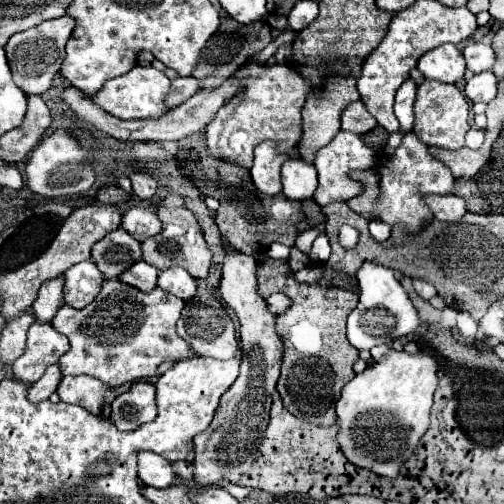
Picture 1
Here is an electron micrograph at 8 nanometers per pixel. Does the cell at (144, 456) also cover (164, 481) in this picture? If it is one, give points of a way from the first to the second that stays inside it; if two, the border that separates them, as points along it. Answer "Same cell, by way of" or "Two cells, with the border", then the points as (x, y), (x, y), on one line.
Same cell, by way of (158, 470)

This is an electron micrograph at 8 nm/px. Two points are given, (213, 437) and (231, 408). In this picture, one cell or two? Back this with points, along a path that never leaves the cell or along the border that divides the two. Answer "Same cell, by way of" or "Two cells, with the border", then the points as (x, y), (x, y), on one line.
Same cell, by way of (214, 437)

